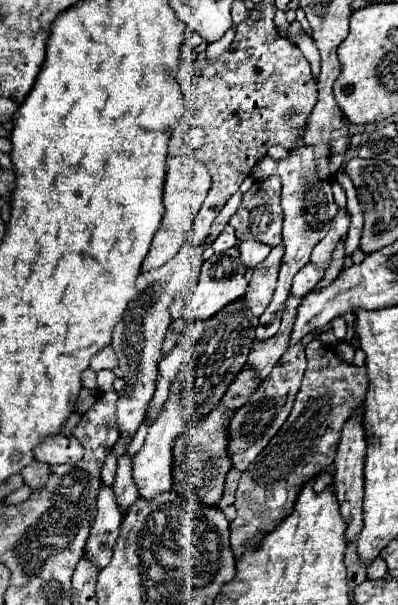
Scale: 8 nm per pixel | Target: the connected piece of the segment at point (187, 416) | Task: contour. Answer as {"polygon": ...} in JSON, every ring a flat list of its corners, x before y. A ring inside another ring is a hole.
{"polygon":[[239,299,237,303,231,303,229,307,225,307,225,311,221,311,221,315,215,315,205,323,203,337,195,345,187,365,179,369,179,375,175,377,169,389,169,399,161,415,149,427,145,445,135,455,137,459,133,461,133,481,137,483,137,491,141,499,151,501,161,493,171,491,173,439,181,435,181,431,185,431,189,421,201,423,203,417,217,405,217,401,221,401,229,383,233,383,235,375,239,375,239,371,247,363,247,355,255,341,255,329,257,329,257,317,251,317,251,311,243,305,243,299]]}

